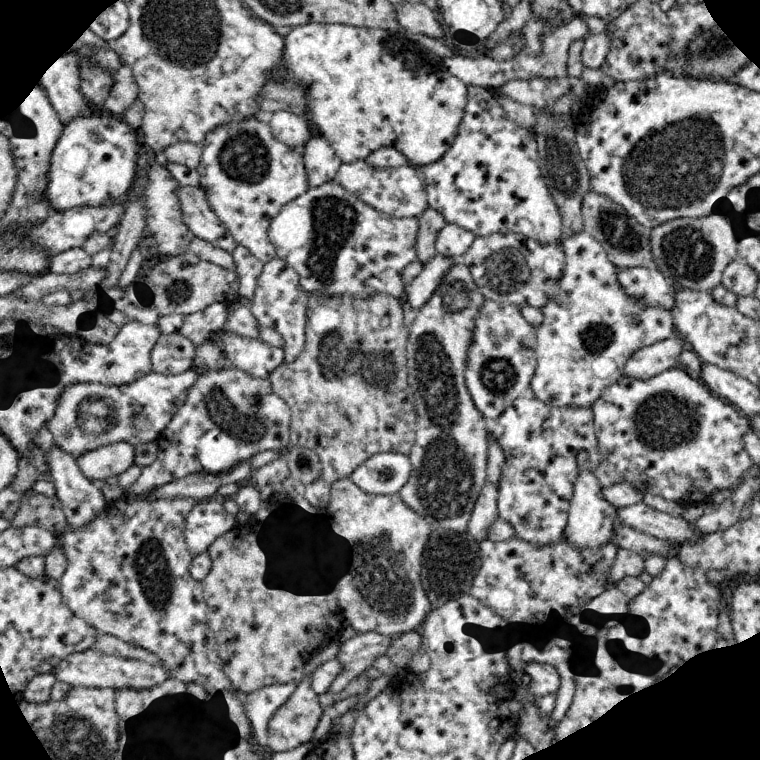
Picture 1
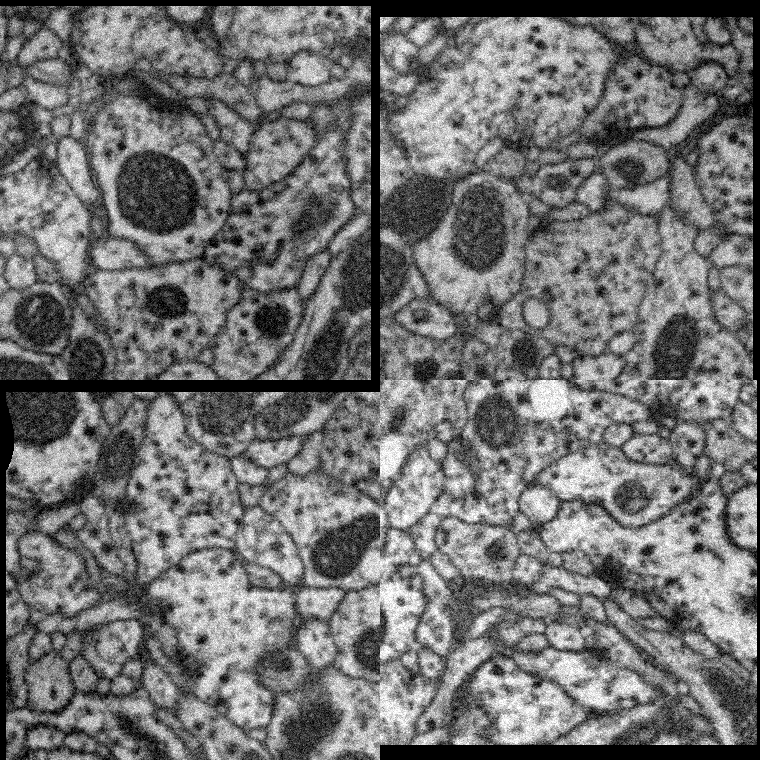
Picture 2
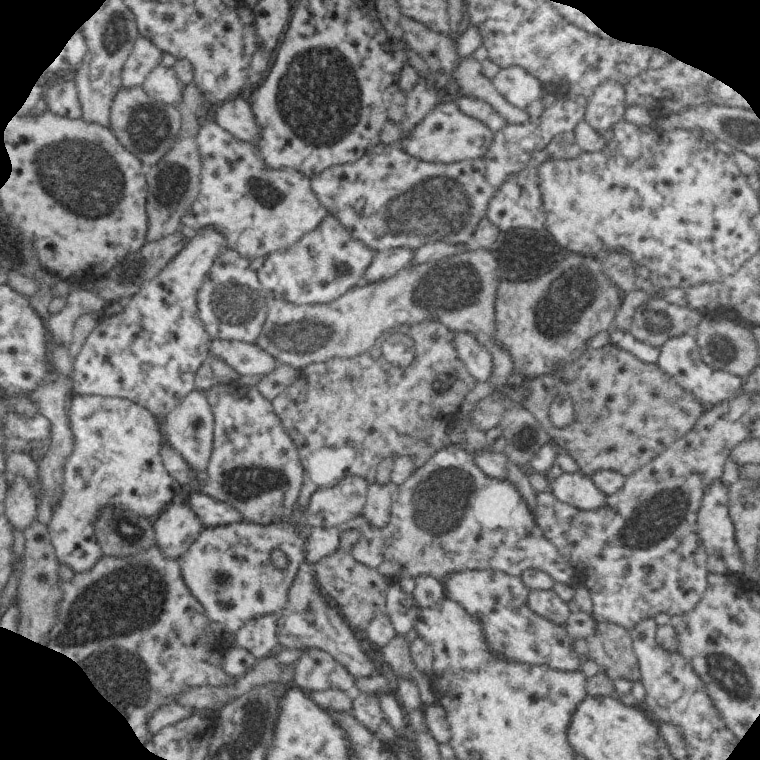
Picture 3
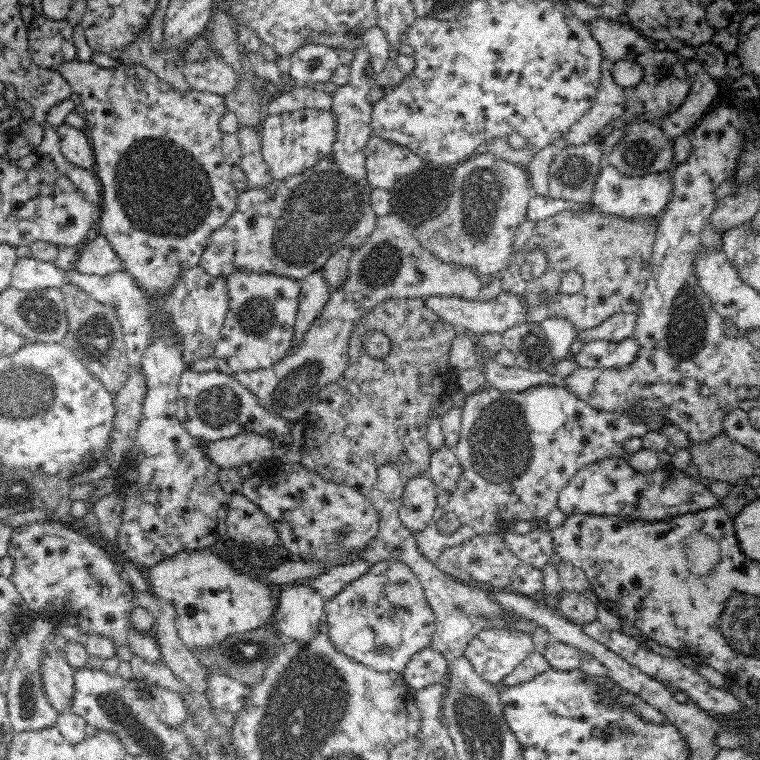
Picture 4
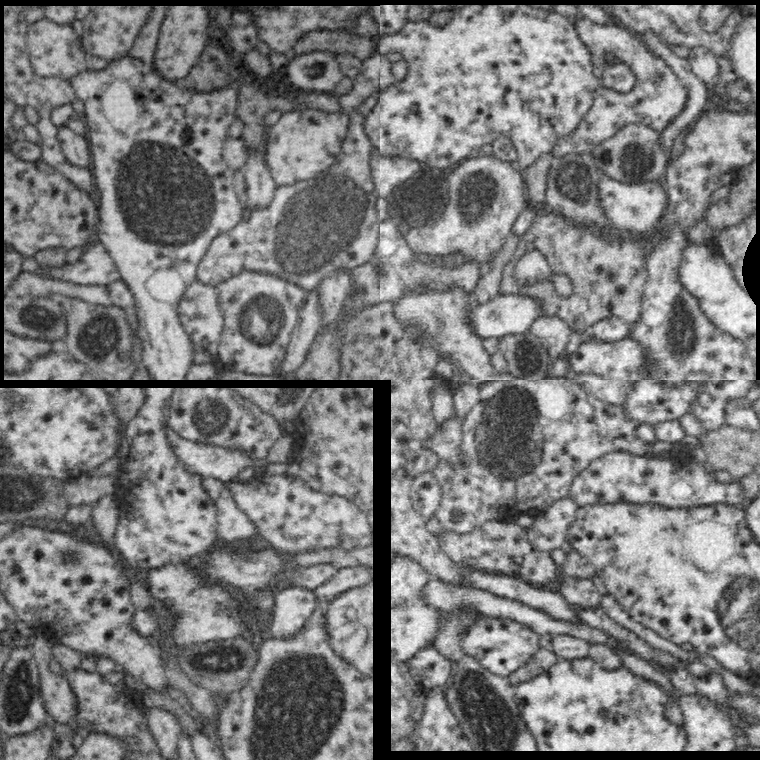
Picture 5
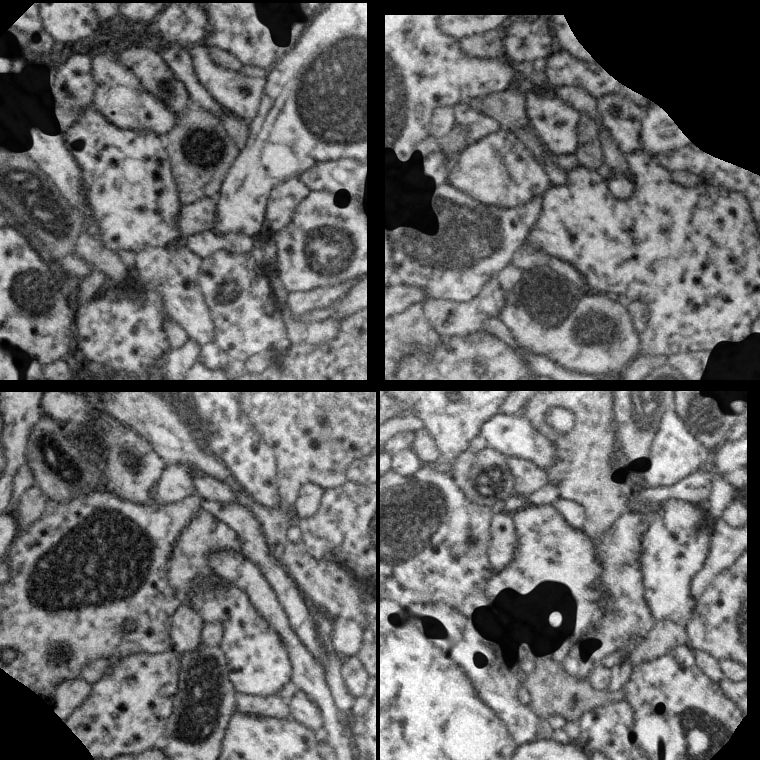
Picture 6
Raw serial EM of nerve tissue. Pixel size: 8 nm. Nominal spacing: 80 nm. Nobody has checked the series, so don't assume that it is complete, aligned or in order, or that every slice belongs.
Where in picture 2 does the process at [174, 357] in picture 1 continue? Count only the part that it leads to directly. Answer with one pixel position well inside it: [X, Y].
[540, 505]

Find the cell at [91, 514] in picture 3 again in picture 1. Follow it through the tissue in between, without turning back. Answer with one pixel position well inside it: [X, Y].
[368, 89]

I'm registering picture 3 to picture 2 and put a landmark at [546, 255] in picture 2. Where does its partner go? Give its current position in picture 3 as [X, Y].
[604, 368]

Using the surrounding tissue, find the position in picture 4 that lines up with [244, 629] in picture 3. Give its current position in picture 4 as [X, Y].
[417, 661]

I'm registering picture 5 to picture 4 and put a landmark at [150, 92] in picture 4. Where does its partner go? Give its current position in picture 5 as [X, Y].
[153, 98]

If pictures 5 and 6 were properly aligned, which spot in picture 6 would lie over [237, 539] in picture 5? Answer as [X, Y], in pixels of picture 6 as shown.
[172, 403]

